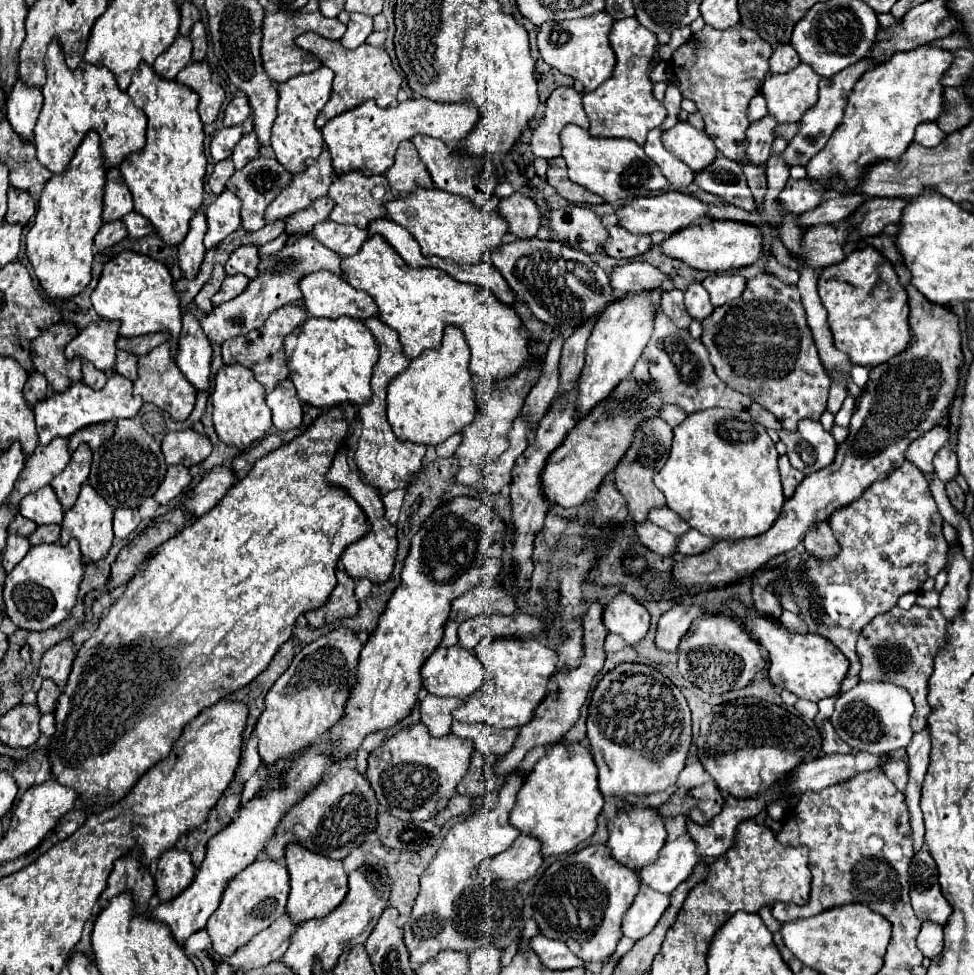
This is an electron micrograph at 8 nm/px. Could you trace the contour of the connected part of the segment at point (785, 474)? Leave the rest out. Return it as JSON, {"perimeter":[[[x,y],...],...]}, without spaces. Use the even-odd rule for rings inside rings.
{"perimeter":[[[780,456],[780,474],[782,474],[782,486],[784,486],[784,496],[790,498],[796,490],[796,486],[802,482],[804,474],[800,474],[800,470],[790,466],[790,460],[786,456]]]}

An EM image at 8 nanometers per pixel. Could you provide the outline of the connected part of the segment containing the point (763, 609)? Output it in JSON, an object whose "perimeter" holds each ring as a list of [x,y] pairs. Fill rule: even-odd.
{"perimeter":[[[752,582],[752,598],[754,598],[754,606],[760,614],[776,618],[776,620],[780,618],[780,614],[782,614],[780,602],[776,600],[776,596],[770,590],[762,588],[758,582]]]}

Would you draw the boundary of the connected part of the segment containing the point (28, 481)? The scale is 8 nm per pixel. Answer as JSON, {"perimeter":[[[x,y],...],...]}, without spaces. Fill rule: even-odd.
{"perimeter":[[[56,438],[52,444],[38,444],[36,452],[26,458],[26,466],[22,474],[18,476],[12,494],[8,496],[8,504],[18,504],[26,494],[36,492],[38,488],[52,482],[54,476],[58,476],[70,462],[70,450],[68,450],[68,438]]]}

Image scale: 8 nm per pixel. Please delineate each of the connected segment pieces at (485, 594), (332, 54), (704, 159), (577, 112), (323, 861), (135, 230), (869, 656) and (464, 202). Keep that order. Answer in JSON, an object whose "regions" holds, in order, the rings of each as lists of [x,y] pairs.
{"regions":[[[[478,584],[476,588],[472,588],[470,592],[466,592],[464,596],[460,596],[452,602],[452,612],[450,612],[450,618],[446,622],[442,646],[458,644],[458,638],[456,638],[458,626],[464,620],[468,620],[476,614],[482,614],[482,612],[486,612],[486,614],[498,614],[498,612],[512,614],[512,612],[518,612],[518,602],[502,586]]],[[[306,32],[302,34],[298,40],[296,40],[298,46],[302,46],[304,50],[316,54],[324,66],[328,66],[330,70],[336,72],[336,78],[334,78],[334,84],[332,84],[332,96],[328,100],[328,104],[320,110],[318,118],[316,118],[316,126],[322,128],[330,118],[350,110],[350,108],[356,108],[358,104],[366,102],[366,100],[376,100],[376,104],[380,108],[388,108],[394,100],[396,100],[396,94],[400,90],[400,84],[402,84],[402,78],[400,74],[396,72],[390,56],[386,54],[384,48],[380,46],[372,46],[372,44],[362,44],[358,46],[356,50],[348,50],[340,44],[340,40],[328,40],[316,32]]],[[[688,120],[678,122],[670,130],[664,130],[662,144],[674,156],[686,162],[694,172],[704,170],[718,154],[716,146],[712,144],[712,138],[704,130],[694,128]]],[[[556,88],[546,100],[546,112],[532,136],[532,152],[540,158],[556,158],[562,152],[560,132],[566,124],[578,124],[588,130],[588,116],[582,106],[582,94],[574,88]]],[[[288,844],[284,862],[290,872],[290,898],[286,910],[292,916],[292,920],[306,922],[312,918],[328,916],[344,900],[348,892],[348,878],[340,860],[308,852],[308,848],[300,848],[300,844]]],[[[130,212],[128,216],[122,218],[122,222],[126,224],[128,236],[132,236],[132,238],[142,238],[142,236],[148,236],[150,232],[154,232],[152,226],[148,224],[148,220],[144,220],[138,212]]],[[[914,604],[910,610],[902,610],[900,606],[894,606],[884,616],[876,616],[872,624],[864,626],[864,632],[858,640],[858,658],[862,664],[860,680],[888,680],[892,684],[904,686],[916,706],[914,714],[914,732],[920,732],[926,724],[926,718],[930,714],[928,704],[928,678],[934,668],[934,656],[946,648],[948,644],[948,632],[946,632],[946,620],[938,612],[938,608],[922,608]]],[[[444,190],[410,192],[406,198],[398,198],[386,204],[388,218],[404,226],[420,244],[424,256],[440,256],[454,260],[456,264],[480,264],[486,250],[500,250],[504,236],[508,234],[508,222],[498,212],[486,212],[476,208],[472,200],[448,194]]]]}

